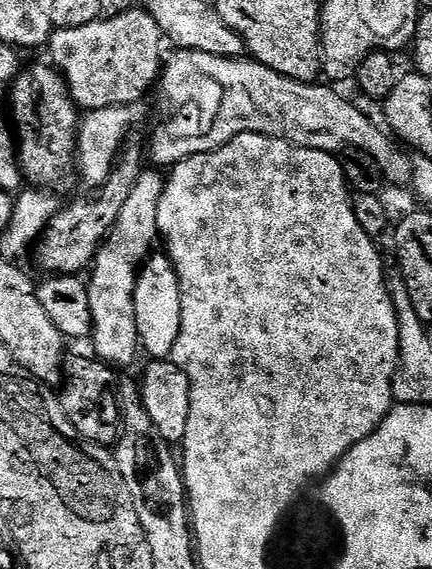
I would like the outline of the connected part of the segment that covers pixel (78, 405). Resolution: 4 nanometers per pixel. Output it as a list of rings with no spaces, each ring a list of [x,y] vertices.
[[[75,357],[72,361],[70,358],[66,362],[61,400],[71,422],[90,441],[95,441],[98,445],[115,447],[123,429],[125,433],[125,409],[123,413],[123,405],[119,402],[119,377],[115,374],[118,372],[110,365],[88,357]]]

